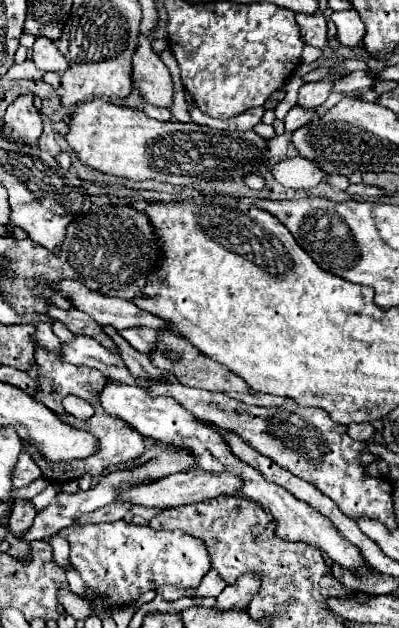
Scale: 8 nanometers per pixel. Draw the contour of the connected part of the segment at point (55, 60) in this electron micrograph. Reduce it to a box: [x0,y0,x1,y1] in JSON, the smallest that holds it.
[33,38,69,74]

